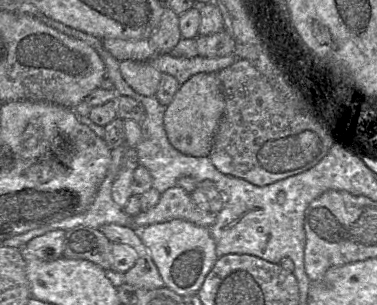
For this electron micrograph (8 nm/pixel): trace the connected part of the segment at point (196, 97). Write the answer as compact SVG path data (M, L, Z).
M218 72L199 73L191 76L175 93L164 113L164 128L171 145L179 152L207 157L214 134L225 109L225 100Z

